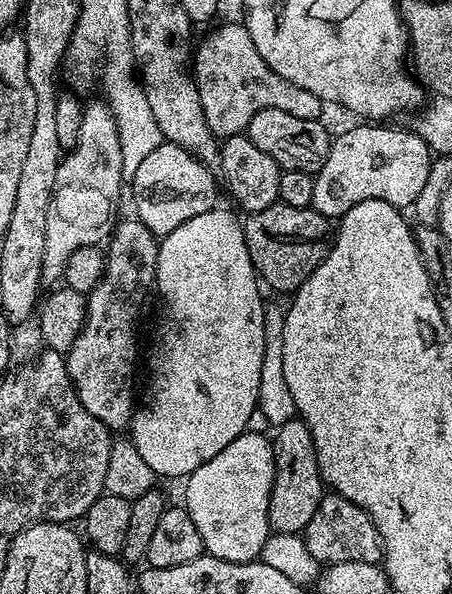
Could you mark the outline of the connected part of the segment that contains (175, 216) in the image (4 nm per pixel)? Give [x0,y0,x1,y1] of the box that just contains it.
[131,142,218,237]

